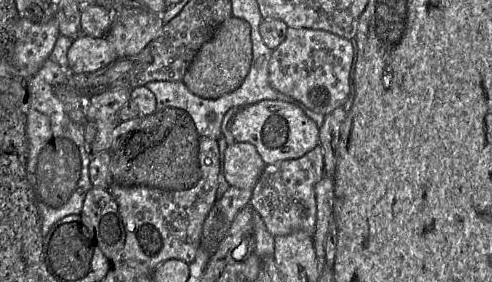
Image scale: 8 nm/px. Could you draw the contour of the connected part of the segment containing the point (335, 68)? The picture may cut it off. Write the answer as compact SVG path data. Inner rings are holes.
M288 27L283 42L272 50L269 83L307 109L326 116L336 108L346 106L351 92L354 57L354 40L324 30Z

